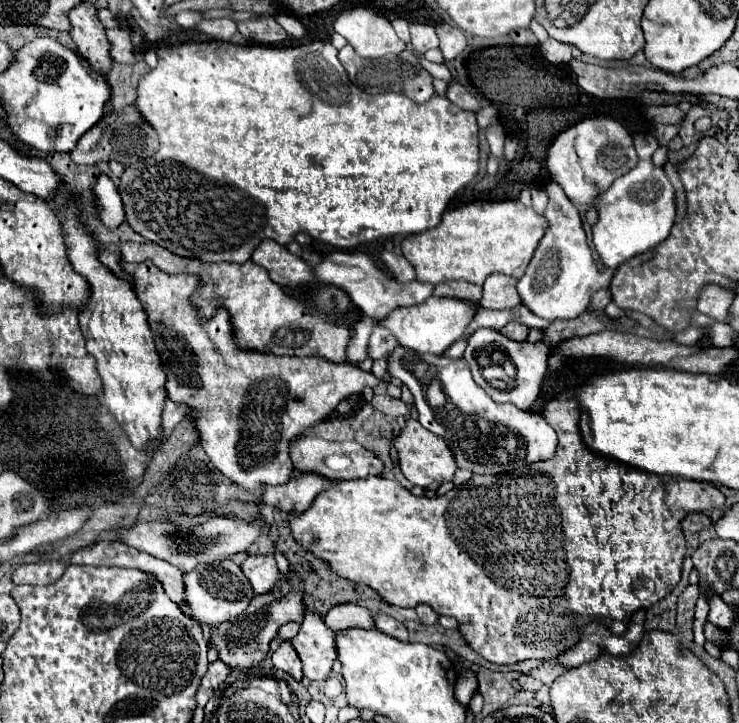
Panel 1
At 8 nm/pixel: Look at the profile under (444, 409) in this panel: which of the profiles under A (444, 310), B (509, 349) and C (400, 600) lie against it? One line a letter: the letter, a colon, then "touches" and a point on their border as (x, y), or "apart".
A: touches (419, 352)
B: touches (485, 390)
C: touches (530, 463)

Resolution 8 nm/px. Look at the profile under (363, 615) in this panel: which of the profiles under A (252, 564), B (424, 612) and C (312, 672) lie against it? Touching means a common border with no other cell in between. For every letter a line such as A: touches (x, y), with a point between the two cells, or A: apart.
A: apart
B: apart
C: touches (327, 626)

